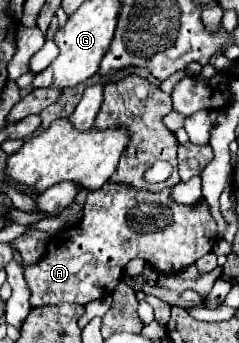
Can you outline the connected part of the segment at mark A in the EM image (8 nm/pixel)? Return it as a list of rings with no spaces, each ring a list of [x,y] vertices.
[[[109,182],[103,184],[97,192],[89,192],[85,198],[81,222],[77,226],[65,228],[63,232],[51,236],[43,258],[31,268],[25,268],[23,276],[31,290],[31,298],[29,298],[31,308],[59,306],[65,302],[85,306],[87,302],[109,296],[123,278],[123,266],[133,258],[145,260],[151,268],[155,268],[161,274],[175,274],[185,266],[195,264],[201,256],[209,254],[217,240],[217,222],[211,216],[209,206],[201,202],[193,206],[175,204],[169,198],[169,190],[171,188],[165,188],[155,194],[147,190],[139,190],[139,200],[137,200],[137,192],[133,188]]]

